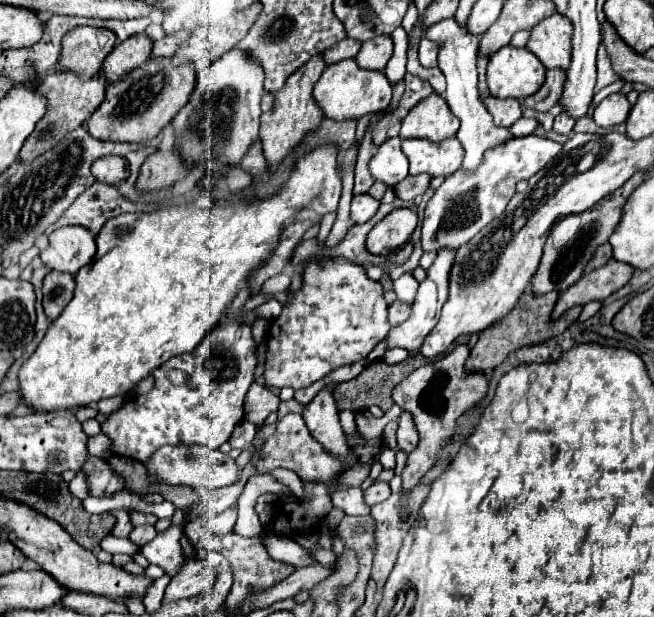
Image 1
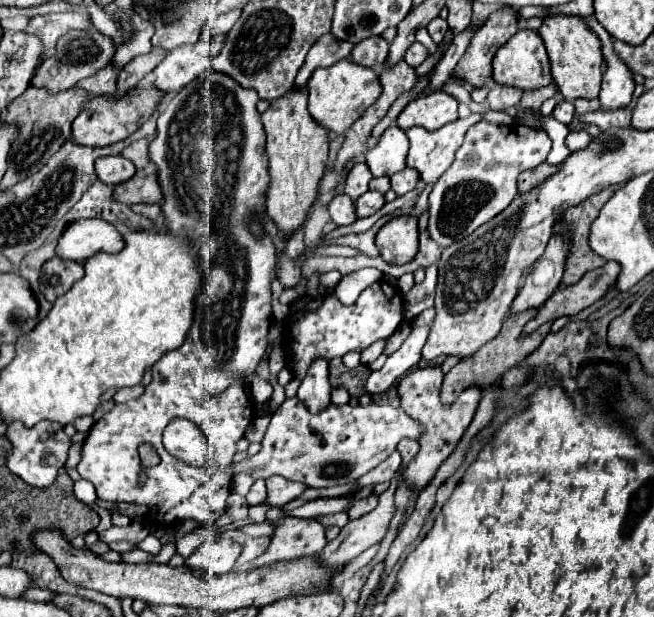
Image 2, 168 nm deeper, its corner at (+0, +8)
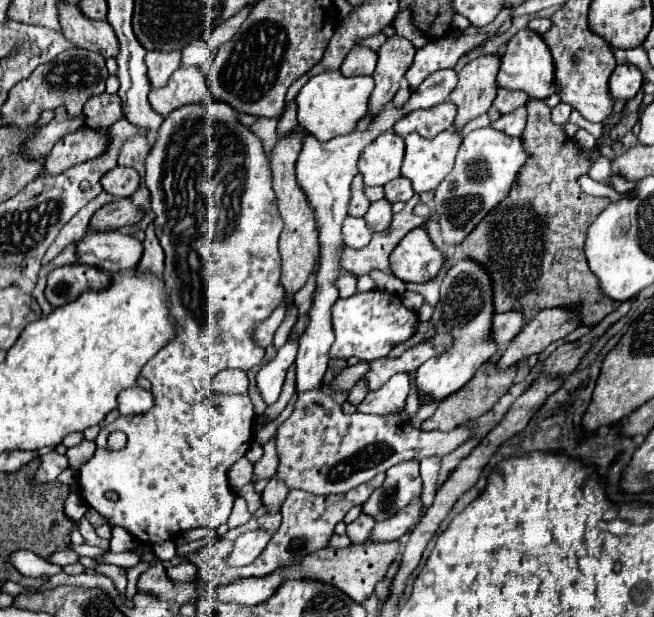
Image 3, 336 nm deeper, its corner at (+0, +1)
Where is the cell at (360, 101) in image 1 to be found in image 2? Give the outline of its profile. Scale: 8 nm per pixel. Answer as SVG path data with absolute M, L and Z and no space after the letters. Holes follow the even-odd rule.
M341 60L329 68L317 68L309 82L307 82L307 92L309 92L309 114L315 118L319 126L323 126L328 131L329 141L344 134L347 128L379 98L379 76L373 68L359 66L351 60Z

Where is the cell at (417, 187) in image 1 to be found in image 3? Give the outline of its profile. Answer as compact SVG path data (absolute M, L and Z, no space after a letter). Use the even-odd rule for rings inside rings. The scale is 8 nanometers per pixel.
M397 177L397 179L393 179L391 183L387 183L385 185L385 199L387 201L409 201L411 197L415 195L415 191L413 191L413 187L411 187L411 181L409 179L405 179L405 177Z

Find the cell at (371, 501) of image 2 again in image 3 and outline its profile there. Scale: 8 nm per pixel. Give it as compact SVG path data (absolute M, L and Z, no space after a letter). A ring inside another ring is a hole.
M363 513L363 515L359 515L355 521L351 521L347 525L347 535L349 535L349 539L353 543L365 543L369 539L369 533L371 533L373 525L375 525L375 519L373 517L367 517Z

